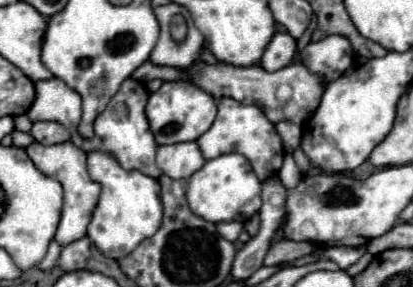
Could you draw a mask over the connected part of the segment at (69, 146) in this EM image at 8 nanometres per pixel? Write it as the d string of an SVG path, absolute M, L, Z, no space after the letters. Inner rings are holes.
M35 141L25 151L27 151L27 155L31 157L31 161L35 163L35 167L39 171L43 171L47 177L57 179L63 185L65 203L63 203L63 211L61 211L59 229L55 233L55 241L59 245L67 245L67 243L73 243L75 239L81 239L87 233L87 225L91 221L95 203L99 201L99 191L101 191L99 183L93 183L89 179L89 173L87 173L87 155L79 147L75 147L71 141L59 143L59 145L51 145L51 147L45 147L45 145L41 145L41 143Z

